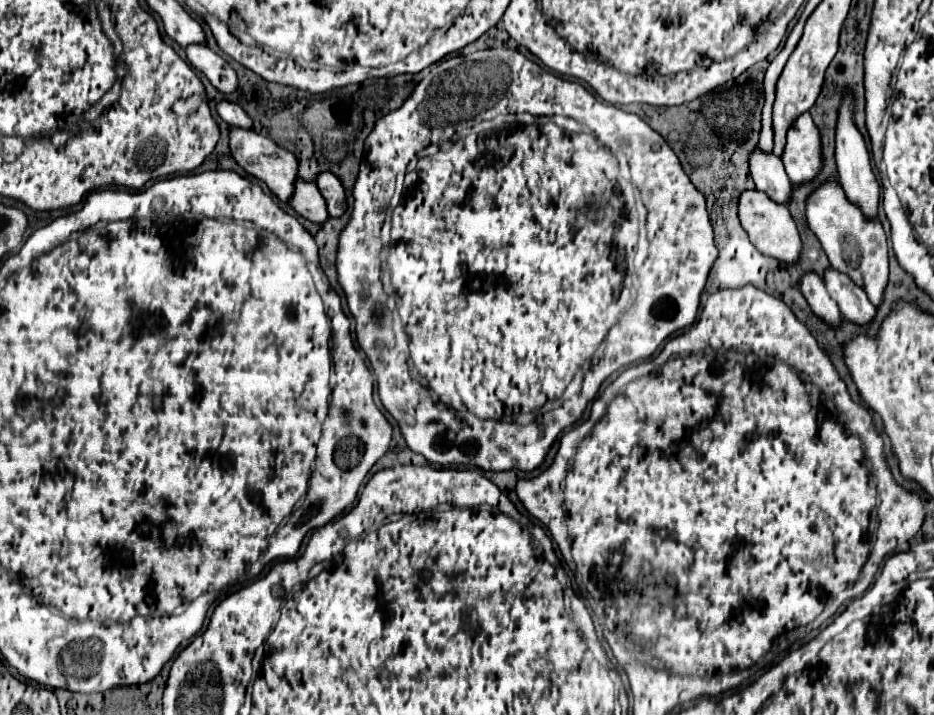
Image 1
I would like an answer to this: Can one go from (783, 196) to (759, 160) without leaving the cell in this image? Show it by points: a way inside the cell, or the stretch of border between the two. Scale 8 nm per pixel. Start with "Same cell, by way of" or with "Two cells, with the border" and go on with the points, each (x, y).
Same cell, by way of (773, 176)

